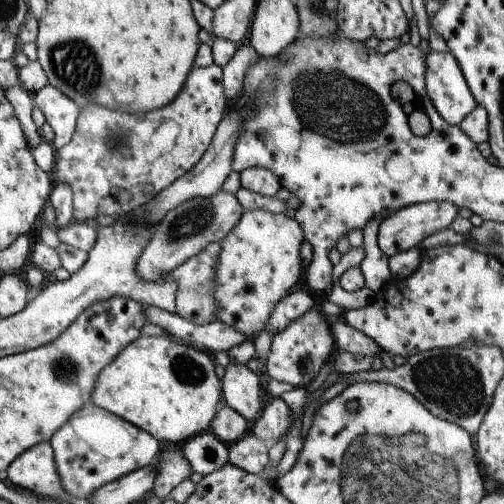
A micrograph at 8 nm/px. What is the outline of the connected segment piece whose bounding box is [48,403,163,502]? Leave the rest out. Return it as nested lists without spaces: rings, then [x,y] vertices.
[[[90,403],[73,412],[48,443],[63,492],[85,502],[89,502],[93,490],[152,464],[163,447],[145,430]]]

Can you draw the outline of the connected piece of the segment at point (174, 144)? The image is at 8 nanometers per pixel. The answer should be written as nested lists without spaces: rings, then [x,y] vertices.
[[[217,65],[193,66],[179,94],[165,106],[141,114],[121,110],[105,110],[103,106],[85,106],[78,110],[75,132],[71,140],[54,151],[50,178],[54,185],[65,184],[71,190],[72,219],[90,223],[97,216],[119,218],[151,200],[160,190],[185,174],[201,158],[213,138],[213,133],[228,109],[221,86],[222,70]]]

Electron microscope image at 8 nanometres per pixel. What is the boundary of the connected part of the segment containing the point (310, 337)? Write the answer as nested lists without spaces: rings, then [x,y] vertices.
[[[312,308],[271,338],[264,370],[271,380],[291,384],[294,388],[304,388],[319,374],[321,367],[331,360],[336,351],[325,318],[321,312]]]

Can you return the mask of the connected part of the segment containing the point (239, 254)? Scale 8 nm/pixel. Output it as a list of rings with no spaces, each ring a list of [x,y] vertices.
[[[248,210],[244,211],[241,215],[241,218],[237,221],[237,224],[226,234],[225,238],[218,243],[219,251],[217,254],[217,266],[215,266],[215,290],[213,290],[213,298],[215,298],[215,302],[217,302],[217,310],[215,310],[215,321],[219,321],[225,323],[226,325],[233,326],[237,332],[241,332],[241,334],[257,334],[265,324],[267,324],[267,320],[269,320],[269,316],[271,316],[271,312],[273,312],[273,308],[275,305],[287,292],[289,292],[289,288],[297,282],[299,278],[299,274],[303,270],[303,264],[301,262],[301,257],[299,256],[299,246],[303,242],[303,234],[301,234],[301,228],[299,228],[299,224],[295,222],[293,217],[287,217],[284,213],[279,214],[269,214],[269,212],[265,212],[265,210]]]

